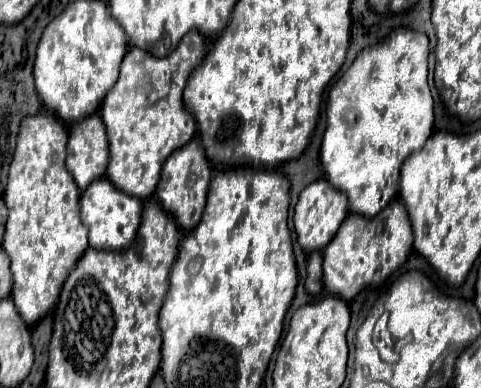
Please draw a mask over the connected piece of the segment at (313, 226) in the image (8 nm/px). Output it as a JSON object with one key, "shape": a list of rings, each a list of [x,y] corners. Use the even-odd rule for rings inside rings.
{"shape":[[[316,180],[310,186],[306,186],[300,194],[300,200],[294,212],[294,228],[296,228],[298,244],[302,246],[302,250],[308,254],[324,250],[326,244],[330,244],[330,240],[336,236],[346,216],[348,216],[348,198],[344,192],[338,192],[326,180]]]}

